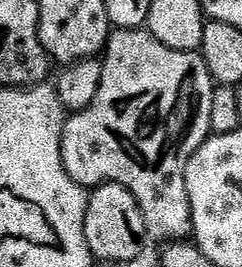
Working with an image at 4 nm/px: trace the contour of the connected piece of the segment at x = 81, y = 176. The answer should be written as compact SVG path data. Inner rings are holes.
M118 28L111 33L109 40L106 42L101 63L102 79L100 80L100 92L96 92L96 100L92 100L92 104L88 104L88 108L71 113L67 117L66 127L62 133L62 163L64 168L68 172L68 176L72 176L72 180L76 180L80 185L87 188L97 188L103 182L115 182L124 188L128 188L128 192L132 192L136 204L140 204L140 212L144 216L146 232L151 239L159 238L159 243L162 244L189 239L194 225L192 224L192 208L188 200L186 169L190 163L190 157L205 144L207 138L211 137L212 134L210 128L212 124L212 92L216 83L213 76L208 72L206 61L202 58L201 53L192 50L173 50L164 44L160 44L160 40L153 38L150 31L145 28L132 30Z

